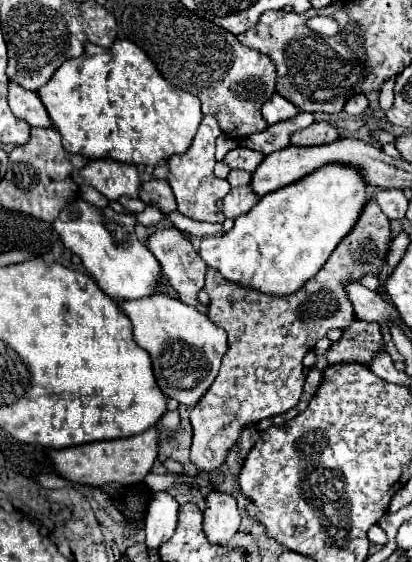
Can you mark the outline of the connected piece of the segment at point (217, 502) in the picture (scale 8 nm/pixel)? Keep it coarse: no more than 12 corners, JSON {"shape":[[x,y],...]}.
{"shape":[[206,497],[204,533],[228,545],[240,527],[236,499]]}

